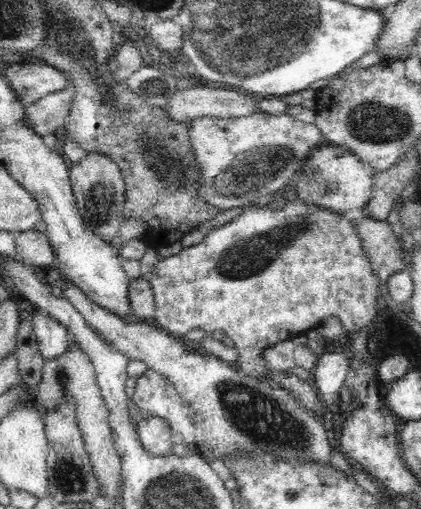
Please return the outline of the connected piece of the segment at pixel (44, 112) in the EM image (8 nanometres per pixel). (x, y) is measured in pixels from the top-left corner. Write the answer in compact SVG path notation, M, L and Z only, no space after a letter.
M68 80L64 91L50 93L27 107L28 124L34 128L36 134L48 138L52 131L64 128L72 111L74 94L75 85Z

